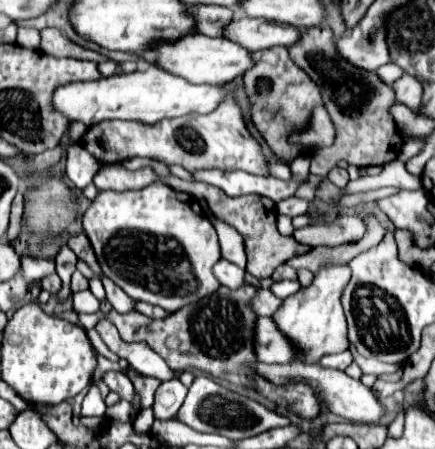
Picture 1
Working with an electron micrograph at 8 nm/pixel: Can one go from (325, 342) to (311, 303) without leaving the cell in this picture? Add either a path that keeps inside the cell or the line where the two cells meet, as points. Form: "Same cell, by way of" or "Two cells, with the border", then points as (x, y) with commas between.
Same cell, by way of (328, 341), (328, 330)

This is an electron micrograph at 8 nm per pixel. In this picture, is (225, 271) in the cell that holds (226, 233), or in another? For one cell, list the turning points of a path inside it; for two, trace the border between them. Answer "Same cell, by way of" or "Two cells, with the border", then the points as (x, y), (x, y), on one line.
Two cells, with the border (221, 259), (229, 260), (230, 262), (236, 264), (236, 266), (245, 269)

